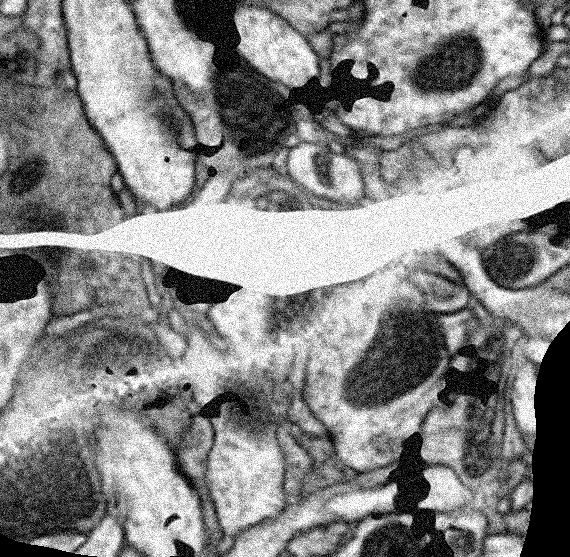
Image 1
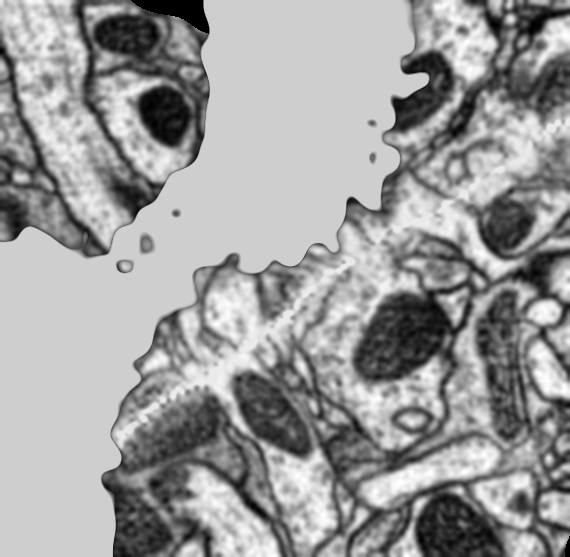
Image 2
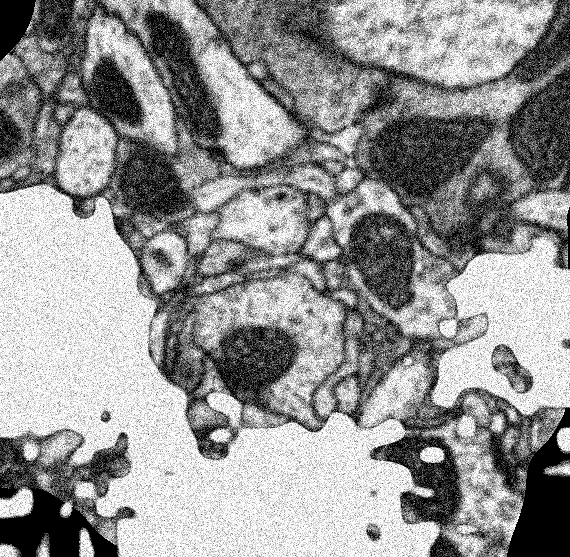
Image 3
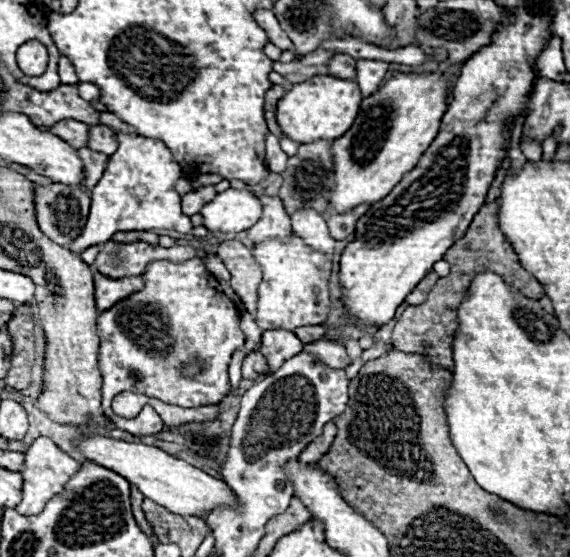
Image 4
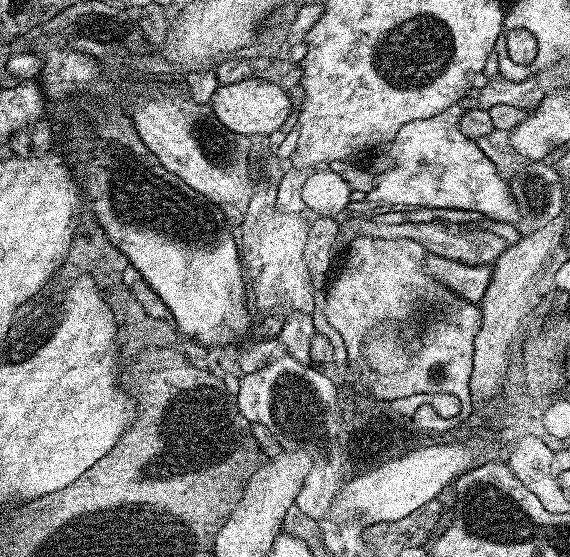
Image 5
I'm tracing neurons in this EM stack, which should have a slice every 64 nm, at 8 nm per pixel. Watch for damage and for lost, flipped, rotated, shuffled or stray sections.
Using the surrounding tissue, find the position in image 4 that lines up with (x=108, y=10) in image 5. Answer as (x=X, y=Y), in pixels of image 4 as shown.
(x=460, y=5)

